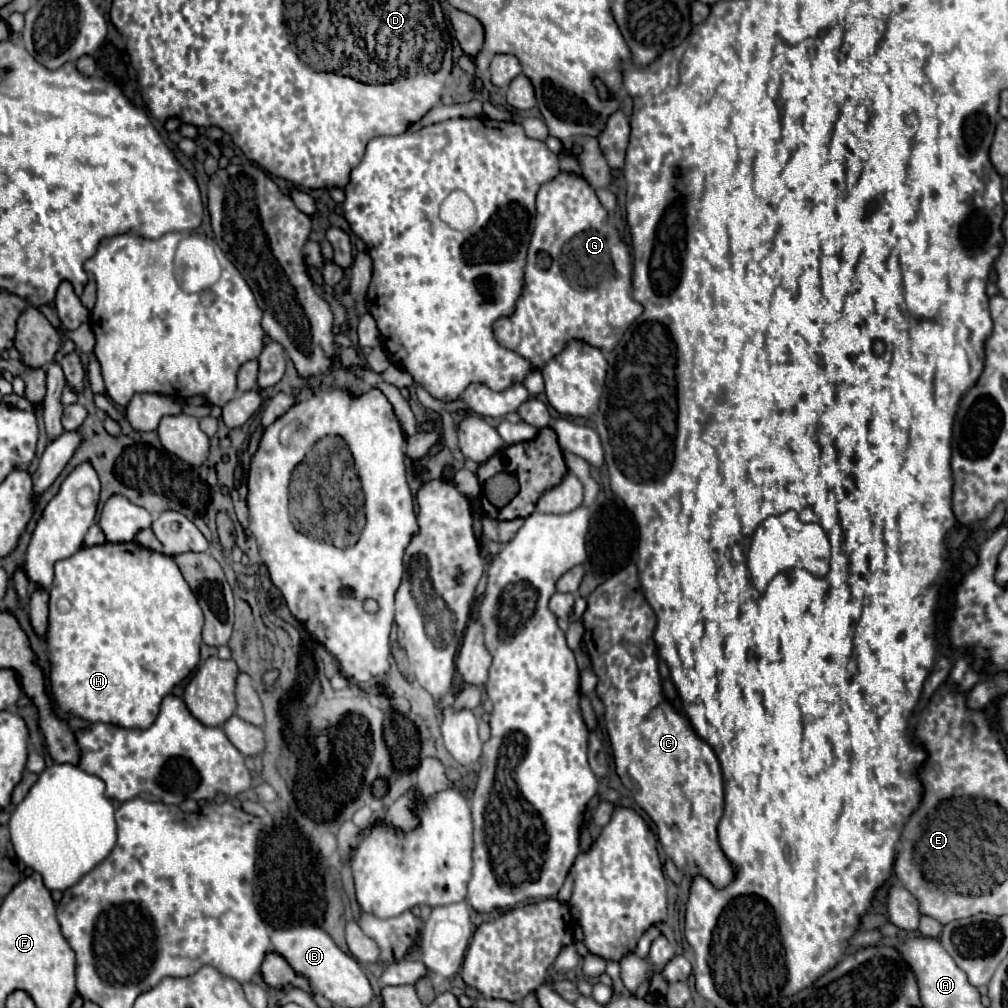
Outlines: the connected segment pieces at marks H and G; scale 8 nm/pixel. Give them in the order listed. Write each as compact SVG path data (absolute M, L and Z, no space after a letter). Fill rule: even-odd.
M120 542L120 544L100 544L100 546L84 546L82 550L78 550L76 554L72 554L70 558L58 560L54 564L56 576L50 588L50 618L48 618L48 632L46 632L46 646L48 646L48 656L50 656L50 688L52 694L60 706L62 712L66 714L74 714L82 720L88 722L104 722L104 724L112 724L112 726L120 726L120 728L148 728L156 716L158 716L158 708L162 698L178 684L182 682L198 664L200 658L200 644L202 644L202 626L204 626L204 616L202 610L198 606L196 596L190 592L190 586L186 584L186 580L182 580L182 574L178 572L178 564L174 564L174 560L170 560L170 556L152 552L136 542ZM60 598L68 598L70 600L70 610L68 612L60 612L58 608L58 600Z
M562 172L538 190L536 224L528 246L522 294L516 300L514 312L494 322L496 340L500 346L526 358L532 370L544 368L546 362L562 352L562 344L572 338L586 340L602 350L612 350L626 328L642 314L642 306L630 296L630 284L632 260L628 246L620 240L616 228L608 224L608 212L598 202L594 188L582 176Z

